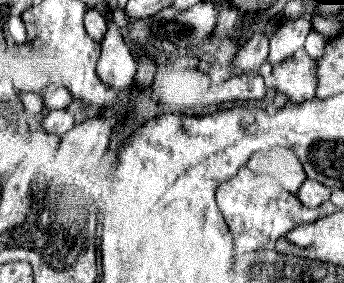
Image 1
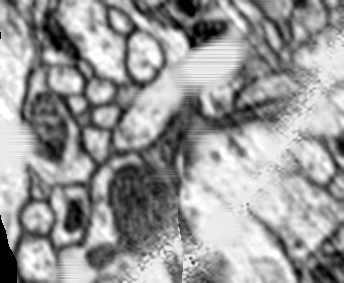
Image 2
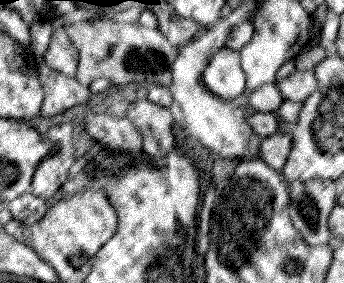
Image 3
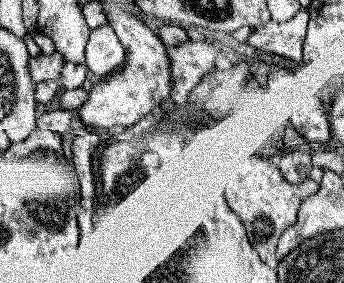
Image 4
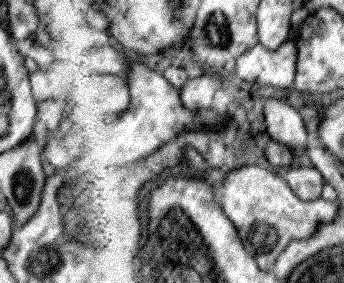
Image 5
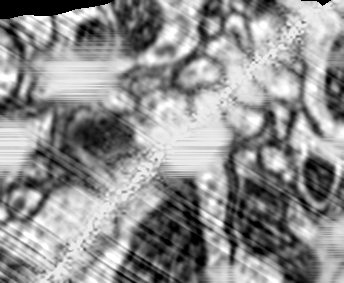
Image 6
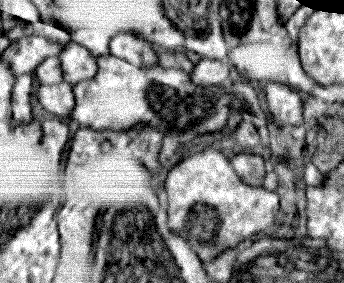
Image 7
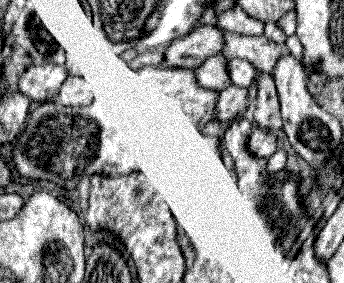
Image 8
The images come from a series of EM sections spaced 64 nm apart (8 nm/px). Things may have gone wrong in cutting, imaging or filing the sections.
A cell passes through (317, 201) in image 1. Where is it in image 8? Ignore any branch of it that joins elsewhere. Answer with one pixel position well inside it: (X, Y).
(7, 206)

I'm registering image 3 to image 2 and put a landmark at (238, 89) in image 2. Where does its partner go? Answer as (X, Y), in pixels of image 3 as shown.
(137, 120)

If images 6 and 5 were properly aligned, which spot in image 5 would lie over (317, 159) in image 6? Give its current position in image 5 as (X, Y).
(23, 157)

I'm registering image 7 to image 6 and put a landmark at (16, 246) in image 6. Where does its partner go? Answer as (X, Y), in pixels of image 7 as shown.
(258, 213)

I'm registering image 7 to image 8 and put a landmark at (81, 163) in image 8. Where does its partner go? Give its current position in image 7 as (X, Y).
(166, 123)

